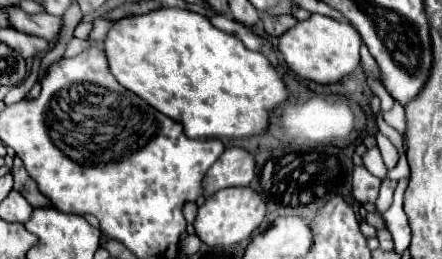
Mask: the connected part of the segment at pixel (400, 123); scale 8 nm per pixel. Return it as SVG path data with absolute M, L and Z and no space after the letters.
M395 101L393 108L388 112L383 113L383 118L388 125L400 133L400 137L402 137L402 149L404 149L406 153L406 119L404 108L398 103L398 101Z

